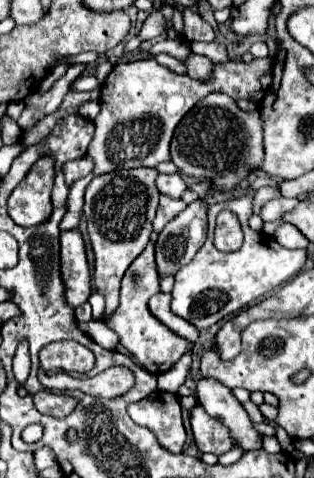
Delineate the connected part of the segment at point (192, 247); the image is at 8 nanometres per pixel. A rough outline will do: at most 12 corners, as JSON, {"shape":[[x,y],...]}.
{"shape":[[187,204],[157,238],[159,274],[175,274],[207,238],[207,204]]}

